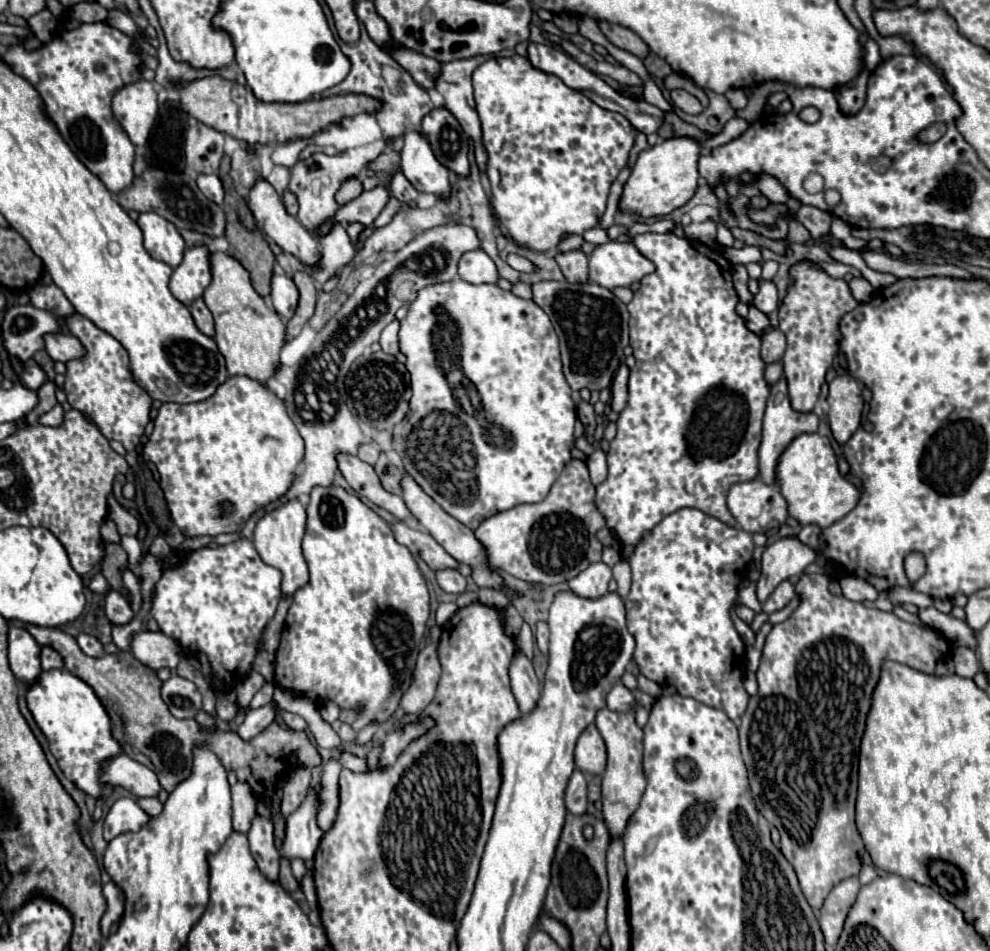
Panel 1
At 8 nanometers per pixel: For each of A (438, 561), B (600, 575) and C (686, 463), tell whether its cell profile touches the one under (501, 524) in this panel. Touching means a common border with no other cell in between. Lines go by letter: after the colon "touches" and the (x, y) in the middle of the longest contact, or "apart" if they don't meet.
A: apart
B: touches (582, 570)
C: touches (598, 508)

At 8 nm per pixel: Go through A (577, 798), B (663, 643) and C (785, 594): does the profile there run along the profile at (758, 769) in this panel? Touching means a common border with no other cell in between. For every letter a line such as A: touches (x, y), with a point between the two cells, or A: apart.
A: apart
B: touches (744, 710)
C: touches (795, 592)

